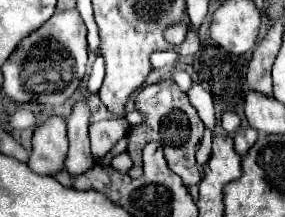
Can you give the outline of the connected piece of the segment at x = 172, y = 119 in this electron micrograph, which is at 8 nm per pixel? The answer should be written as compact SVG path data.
M154 83L144 85L136 95L136 109L144 113L144 123L130 127L126 133L128 139L128 155L132 157L134 165L128 171L130 177L142 175L142 149L148 141L158 141L164 147L164 157L168 161L168 167L182 177L184 185L196 185L200 181L200 171L196 167L196 151L200 147L200 139L204 133L204 123L198 117L196 109L190 105L186 93L174 83Z

